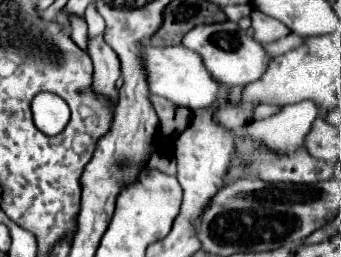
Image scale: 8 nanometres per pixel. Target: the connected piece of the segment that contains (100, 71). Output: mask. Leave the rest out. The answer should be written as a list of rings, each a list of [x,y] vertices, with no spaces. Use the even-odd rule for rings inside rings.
[[[98,34],[94,38],[88,38],[88,48],[86,48],[88,56],[92,58],[94,62],[94,86],[96,86],[96,92],[102,94],[102,96],[118,96],[116,94],[116,80],[120,78],[120,58],[116,56],[116,52],[104,42],[104,34]]]

